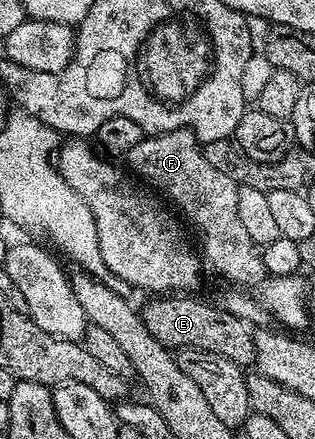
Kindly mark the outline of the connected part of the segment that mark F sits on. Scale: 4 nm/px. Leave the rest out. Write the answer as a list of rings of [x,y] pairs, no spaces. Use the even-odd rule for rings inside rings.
[[[191,129],[143,136],[132,151],[124,154],[124,161],[130,164],[136,176],[147,181],[147,186],[155,185],[150,187],[167,202],[175,201],[179,209],[177,212],[198,228],[202,236],[200,253],[209,268],[211,265],[224,280],[235,281],[238,287],[257,286],[267,276],[259,246],[254,244],[252,235],[248,235],[244,223],[240,223],[239,182],[224,175],[224,171],[216,171],[216,167],[208,163],[203,146]]]

